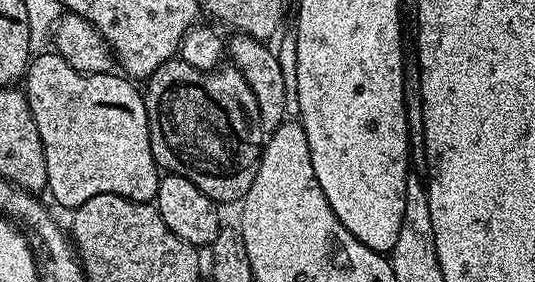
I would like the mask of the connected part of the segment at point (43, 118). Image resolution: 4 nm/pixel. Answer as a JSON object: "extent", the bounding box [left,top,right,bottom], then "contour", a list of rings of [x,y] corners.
{"extent":[22,51,161,211],"contour":[[[40,51],[29,60],[28,72],[22,81],[22,89],[30,103],[30,111],[34,115],[34,123],[38,123],[38,135],[42,139],[42,147],[46,155],[46,175],[48,176],[47,192],[67,211],[75,211],[79,205],[86,203],[86,199],[94,199],[94,195],[118,195],[131,201],[152,203],[156,200],[156,192],[160,186],[161,170],[158,168],[152,148],[150,147],[150,127],[141,90],[135,89],[133,82],[127,76],[115,77],[115,72],[107,73],[79,73],[66,63],[55,51]]]}

